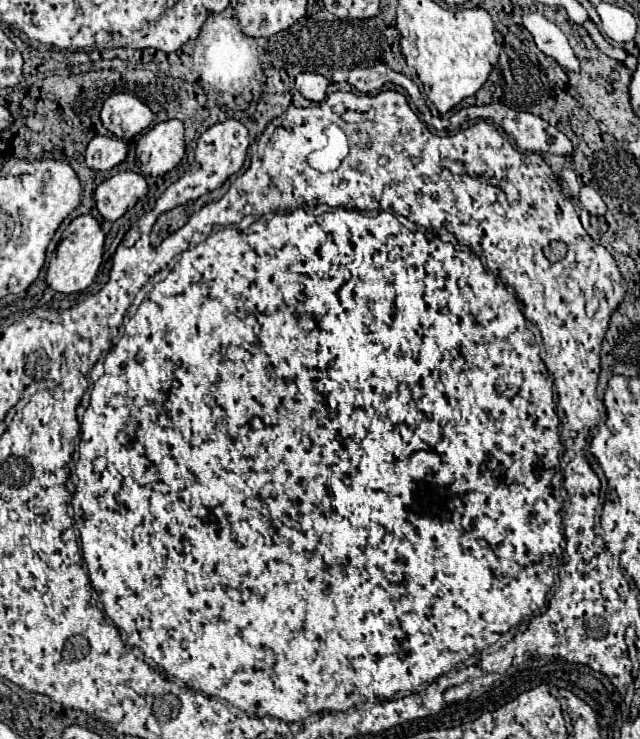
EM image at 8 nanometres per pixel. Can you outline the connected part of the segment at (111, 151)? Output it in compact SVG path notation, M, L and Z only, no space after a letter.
M97 135L89 141L85 151L85 163L91 169L107 171L125 161L127 157L127 145L117 137L103 137Z

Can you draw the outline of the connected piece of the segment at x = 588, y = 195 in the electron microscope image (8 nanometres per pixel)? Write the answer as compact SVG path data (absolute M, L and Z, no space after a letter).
M581 187L579 199L581 199L581 203L587 207L587 211L589 211L591 215L603 215L603 213L607 211L601 195L599 195L593 187Z

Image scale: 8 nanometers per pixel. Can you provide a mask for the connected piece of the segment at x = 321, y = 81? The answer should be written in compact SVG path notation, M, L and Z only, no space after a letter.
M301 73L301 75L297 75L295 85L305 99L319 103L325 99L325 91L327 91L329 81L319 73Z

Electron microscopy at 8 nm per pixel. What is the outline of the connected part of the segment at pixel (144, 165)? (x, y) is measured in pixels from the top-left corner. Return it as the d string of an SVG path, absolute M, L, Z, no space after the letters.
M169 119L153 125L137 141L137 161L145 175L163 175L185 157L183 121Z

